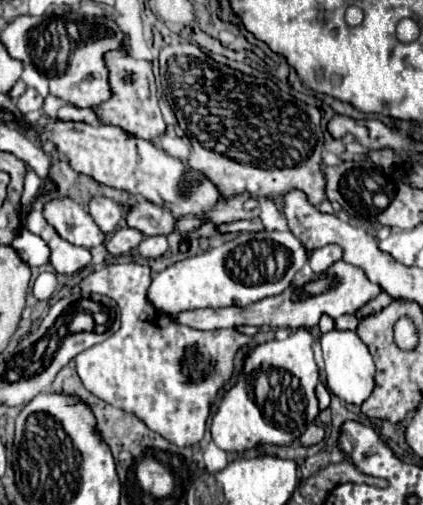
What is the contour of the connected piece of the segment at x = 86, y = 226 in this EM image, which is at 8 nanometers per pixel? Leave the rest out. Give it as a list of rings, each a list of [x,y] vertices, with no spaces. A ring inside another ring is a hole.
[[[54,198],[44,206],[46,222],[56,234],[74,246],[92,248],[104,242],[104,234],[94,224],[90,214],[70,198]]]

